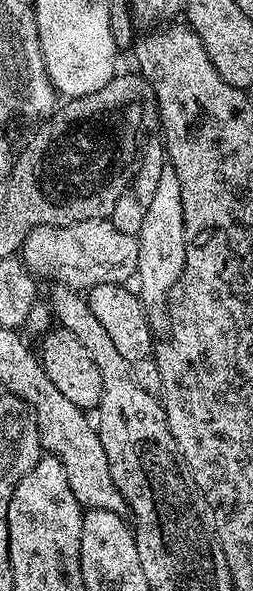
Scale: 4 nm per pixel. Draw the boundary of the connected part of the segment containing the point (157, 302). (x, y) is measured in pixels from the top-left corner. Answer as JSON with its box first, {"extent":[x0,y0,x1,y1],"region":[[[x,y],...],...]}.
{"extent":[136,166,186,313],"region":[[[167,166],[160,174],[160,182],[156,186],[156,191],[152,194],[152,202],[148,202],[148,214],[144,214],[144,226],[140,226],[140,230],[137,234],[138,237],[138,270],[136,273],[136,291],[139,296],[142,297],[142,305],[151,313],[158,312],[166,304],[166,299],[170,296],[170,291],[179,287],[182,272],[186,269],[186,235],[184,234],[184,206],[182,205],[182,199],[180,198],[180,180],[176,178],[176,170]]]}

